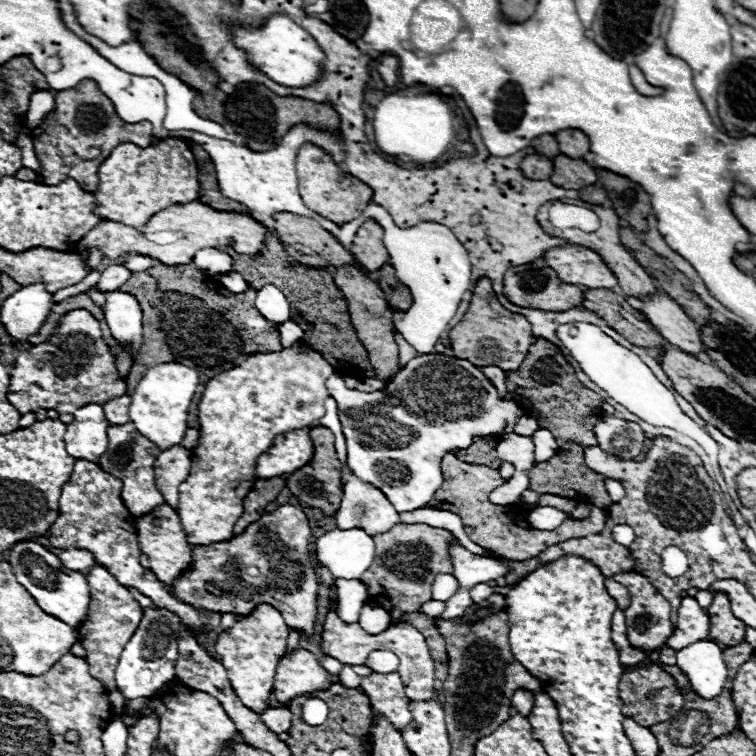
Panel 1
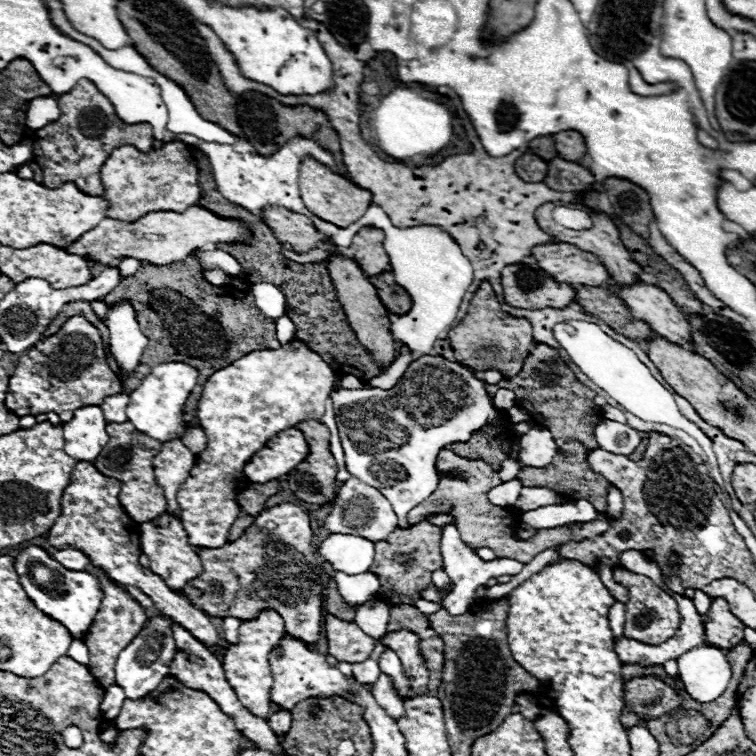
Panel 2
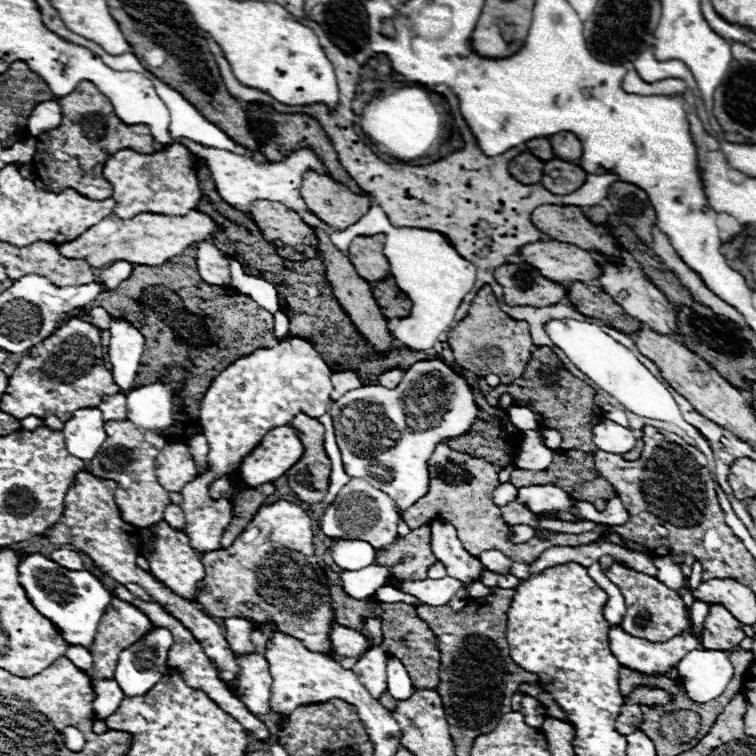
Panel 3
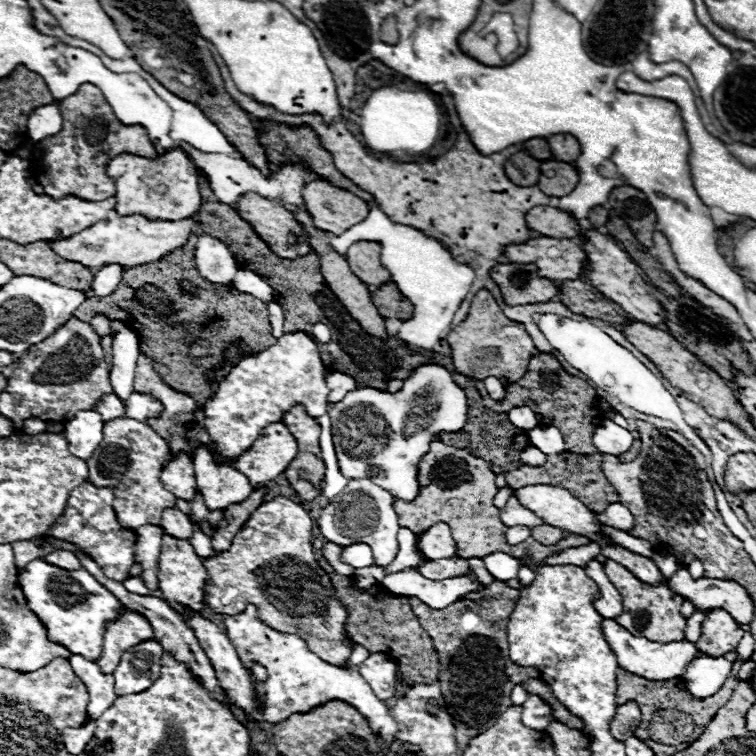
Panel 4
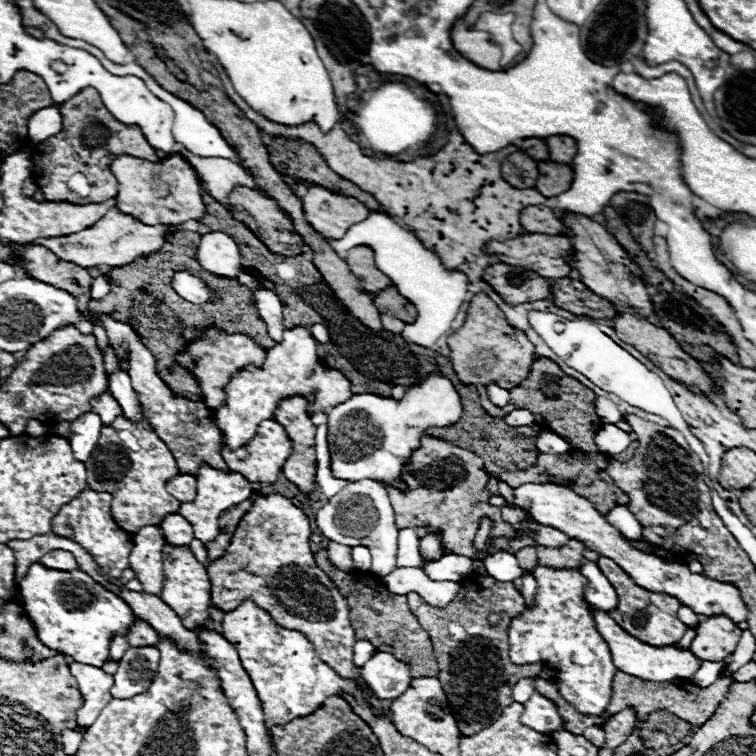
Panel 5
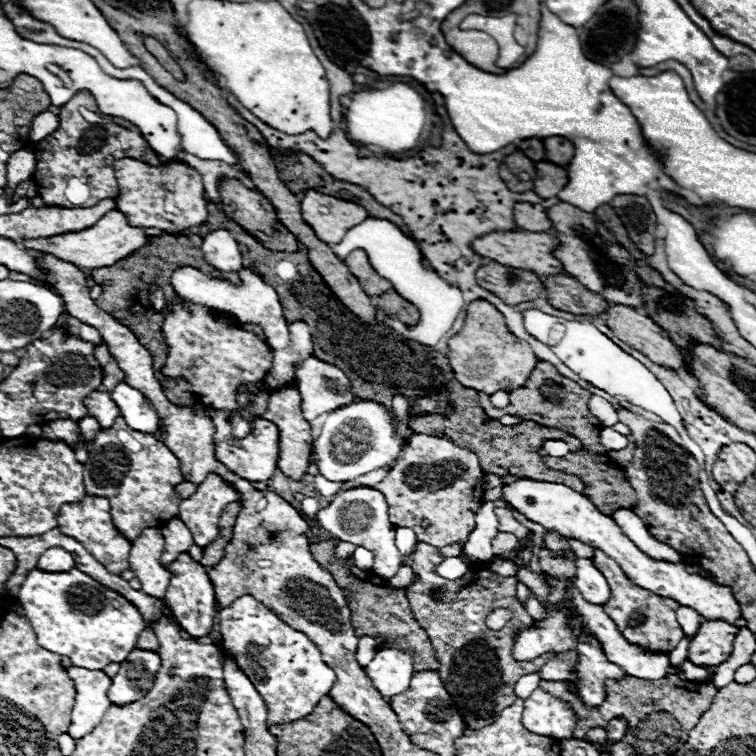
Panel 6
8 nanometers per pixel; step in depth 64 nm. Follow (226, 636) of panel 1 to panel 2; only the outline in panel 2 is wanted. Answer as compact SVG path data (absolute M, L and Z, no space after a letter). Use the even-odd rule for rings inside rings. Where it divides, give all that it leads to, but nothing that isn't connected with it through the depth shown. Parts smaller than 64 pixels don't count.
M264 610L252 620L244 620L238 630L238 644L228 644L224 650L224 670L230 686L236 690L236 696L248 710L266 718L270 710L270 690L272 690L272 668L270 668L270 652L278 646L280 638L288 636L284 630L284 620L274 610ZM278 710L278 712L270 714L270 716L266 718L266 722L268 722L268 726L272 728L276 735L283 735L286 733L286 730L290 728L290 712Z

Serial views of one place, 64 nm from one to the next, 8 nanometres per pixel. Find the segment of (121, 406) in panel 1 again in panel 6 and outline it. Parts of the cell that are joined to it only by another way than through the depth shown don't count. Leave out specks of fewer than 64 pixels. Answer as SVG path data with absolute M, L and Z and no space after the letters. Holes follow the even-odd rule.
M92 392L84 400L84 406L88 408L88 414L94 416L102 428L110 428L114 424L114 420L120 416L118 406L114 404L114 400L110 398L108 392Z

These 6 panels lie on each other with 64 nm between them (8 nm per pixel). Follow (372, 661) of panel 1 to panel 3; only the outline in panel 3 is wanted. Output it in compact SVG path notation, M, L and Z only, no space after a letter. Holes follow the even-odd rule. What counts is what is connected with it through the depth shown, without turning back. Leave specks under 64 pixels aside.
M388 656L386 662L386 674L388 674L388 692L396 700L406 700L412 696L414 686L410 682L410 676L406 674L402 662L396 656Z

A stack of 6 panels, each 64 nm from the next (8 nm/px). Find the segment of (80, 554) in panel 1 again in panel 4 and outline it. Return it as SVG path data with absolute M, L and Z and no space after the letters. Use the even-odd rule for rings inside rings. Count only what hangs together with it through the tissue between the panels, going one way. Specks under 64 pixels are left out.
M56 550L56 552L48 554L44 560L48 560L54 566L60 566L64 570L80 570L82 568L82 564L76 558L76 554L74 552L68 552L68 550Z

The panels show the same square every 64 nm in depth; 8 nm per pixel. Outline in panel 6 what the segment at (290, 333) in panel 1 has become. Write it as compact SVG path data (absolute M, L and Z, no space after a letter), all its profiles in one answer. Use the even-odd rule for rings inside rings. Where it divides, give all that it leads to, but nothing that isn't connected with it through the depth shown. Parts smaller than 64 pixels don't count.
M190 266L178 268L178 270L172 272L172 286L184 300L204 304L204 306L210 306L210 308L216 308L216 310L226 310L232 316L236 316L240 322L260 324L266 338L268 338L270 348L274 348L274 350L276 348L278 350L286 348L288 346L288 322L284 318L282 304L280 304L280 298L276 294L276 290L272 286L264 284L264 280L248 268L240 270L240 280L242 280L242 286L232 286L224 280L212 280L206 274L202 274L200 270L190 268Z

